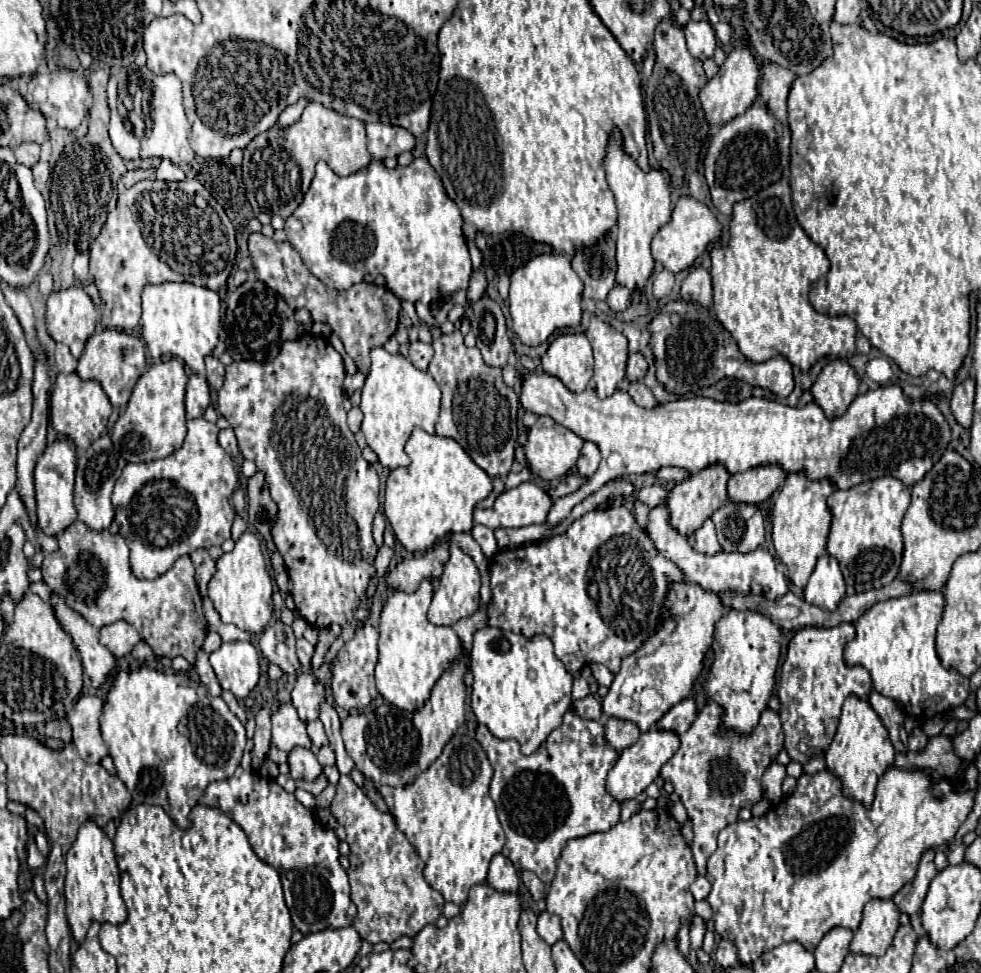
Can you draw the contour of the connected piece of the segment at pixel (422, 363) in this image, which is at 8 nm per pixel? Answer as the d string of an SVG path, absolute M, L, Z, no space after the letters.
M415 341L409 345L409 359L411 363L421 369L421 371L427 371L427 365L433 357L433 347L427 345L427 343L421 343L421 341Z

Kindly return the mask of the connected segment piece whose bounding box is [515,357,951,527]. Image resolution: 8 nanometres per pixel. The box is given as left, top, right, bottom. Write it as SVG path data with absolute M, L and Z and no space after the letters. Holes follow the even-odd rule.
M517 357L515 369L521 381L521 405L527 411L533 411L535 415L553 417L559 425L571 429L585 441L597 443L601 449L601 463L595 475L587 479L587 483L579 491L555 499L553 509L547 515L549 527L559 525L579 501L589 497L593 491L601 489L607 481L621 475L653 473L661 467L683 467L691 473L697 473L703 471L705 467L719 463L731 475L735 475L751 467L763 467L771 463L779 465L785 473L805 473L809 481L827 479L837 489L851 489L859 483L873 481L879 477L895 477L907 487L913 487L941 459L951 439L949 425L943 419L941 411L927 399L913 401L905 397L899 385L883 385L863 395L857 395L855 401L845 411L845 415L831 421L823 415L817 403L809 403L805 407L787 407L777 401L757 399L757 397L749 397L741 403L719 403L707 397L691 397L691 399L677 399L673 403L659 405L653 409L643 409L627 395L627 391L615 391L611 397L599 399L595 391L589 387L583 393L573 395L563 387L563 383L557 377L543 373L541 367L529 361L527 357ZM523 369L531 371L537 369L537 371L533 371L531 375L523 375Z

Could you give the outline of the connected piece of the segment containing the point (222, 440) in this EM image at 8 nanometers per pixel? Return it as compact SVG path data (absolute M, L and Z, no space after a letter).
M231 427L225 429L225 431L219 431L219 445L221 445L233 459L237 459L237 457L241 455L239 445L237 445L237 437L235 437L235 433L233 433Z

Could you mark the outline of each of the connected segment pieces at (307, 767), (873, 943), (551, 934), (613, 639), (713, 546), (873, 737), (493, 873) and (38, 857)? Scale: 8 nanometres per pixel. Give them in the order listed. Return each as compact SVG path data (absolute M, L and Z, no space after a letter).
M295 747L289 753L289 769L291 769L293 779L303 779L303 781L313 781L323 771L317 757L309 749L303 749L303 747Z
M873 899L863 909L861 925L853 935L849 951L873 957L885 955L897 927L899 927L899 911L895 903Z
M541 913L539 915L539 921L537 921L537 933L539 937L547 943L547 945L553 945L557 943L559 939L563 939L563 931L561 931L561 923L559 923L559 917L557 915L551 915L551 913Z
M611 505L607 509L593 509L589 513L585 513L583 517L579 517L577 521L573 521L573 525L567 529L567 533L563 535L557 535L553 539L547 539L547 541L537 541L537 543L531 543L531 545L523 545L523 547L517 547L517 549L505 549L505 551L499 551L499 555L495 555L491 559L491 565L489 565L489 571L493 573L491 575L491 591L493 591L493 601L489 603L487 607L487 625L489 627L497 627L497 629L507 629L507 621L511 625L511 631L517 633L517 635L523 635L527 639L535 637L535 635L545 635L551 639L551 643L555 645L555 655L557 659L561 659L561 663L565 665L565 669L569 673L575 673L575 671L581 671L585 665L591 665L591 663L603 663L611 673L617 673L619 667L621 667L621 661L623 657L631 655L633 651L637 651L637 647L641 647L641 643L645 643L645 639L649 639L649 635L655 631L657 627L657 619L659 615L663 615L665 607L663 607L663 601L665 601L665 595L669 593L669 587L673 583L683 583L685 577L681 575L681 569L665 559L655 547L653 547L653 541L645 535L645 531L639 527L637 529L637 521L635 521L635 515L633 511L627 507L627 505Z
M707 519L703 523L703 527L697 529L693 535L689 535L689 545L695 551L701 551L705 555L715 555L717 551L721 551L721 545L717 543L715 527L713 527L713 521L711 519Z
M849 697L843 705L841 721L837 727L837 735L831 743L831 747L825 753L827 769L841 779L843 795L863 803L867 809L873 803L873 793L877 787L879 777L893 765L895 749L889 741L887 729L883 727L877 713L871 709L867 701L861 701L857 697Z
M495 855L491 859L491 865L489 865L487 883L499 893L517 893L517 889L519 889L519 873L515 871L513 863L507 857Z
M34 840L30 841L27 847L27 864L31 869L38 869L44 866L46 858L39 853Z

